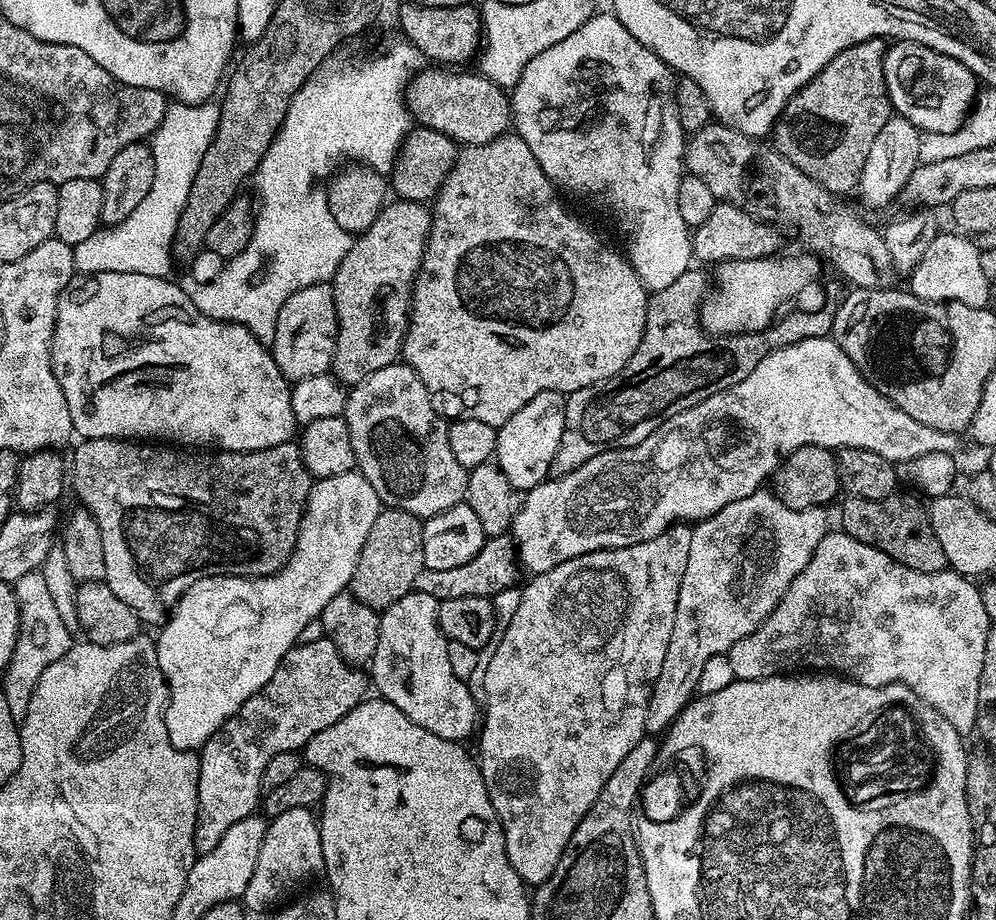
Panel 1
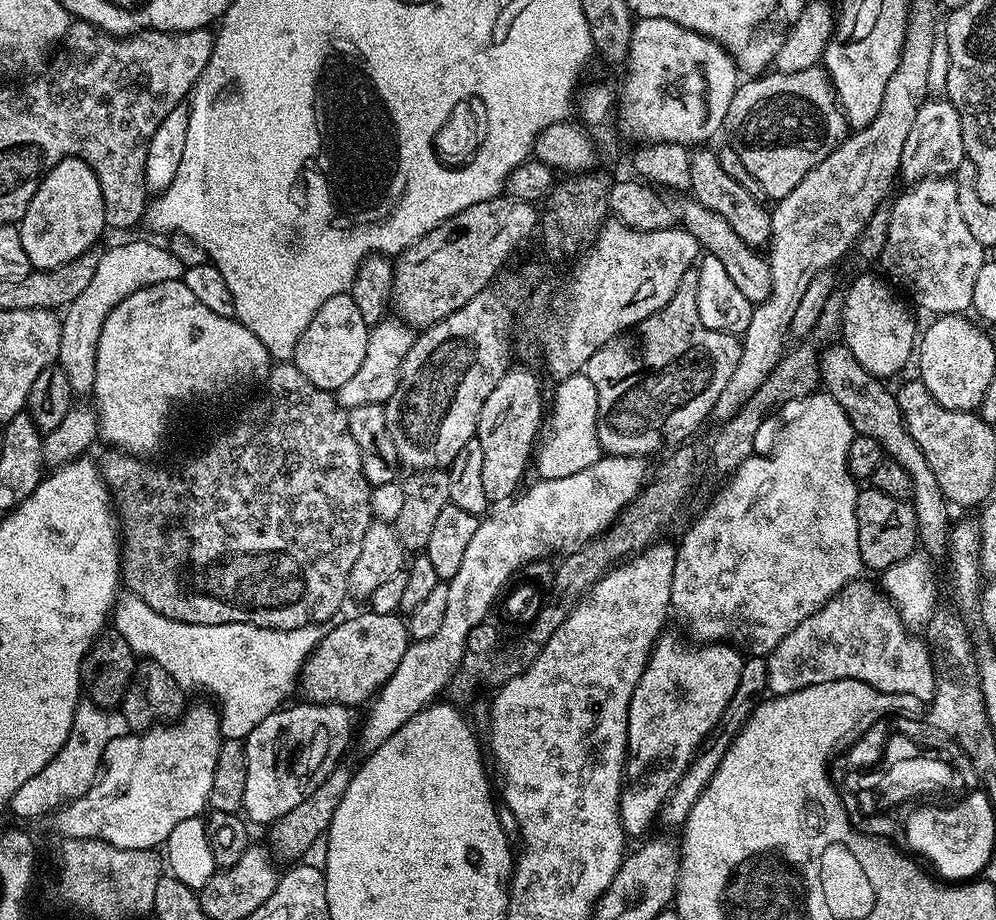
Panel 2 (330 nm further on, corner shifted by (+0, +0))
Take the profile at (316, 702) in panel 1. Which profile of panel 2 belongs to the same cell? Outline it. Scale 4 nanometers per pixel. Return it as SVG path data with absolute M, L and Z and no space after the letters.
M364 610L361 616L352 616L349 620L342 621L341 624L335 624L329 627L322 642L318 642L316 649L305 660L298 681L299 691L301 693L304 691L305 701L314 704L367 705L390 678L390 674L398 670L398 662L402 662L402 654L406 654L410 643L408 625L399 615L378 614L371 610Z

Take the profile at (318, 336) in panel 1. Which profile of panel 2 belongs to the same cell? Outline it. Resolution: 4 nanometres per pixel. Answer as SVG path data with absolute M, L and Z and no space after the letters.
M348 292L338 294L330 298L330 302L322 302L318 314L310 318L310 326L306 326L306 330L302 330L302 338L298 338L298 346L294 350L291 363L296 364L298 370L302 370L302 374L306 374L310 382L314 382L314 386L334 394L358 371L358 366L362 366L362 358L366 358L369 327L366 322L362 322L362 314L358 311L358 306L354 306L352 295Z

